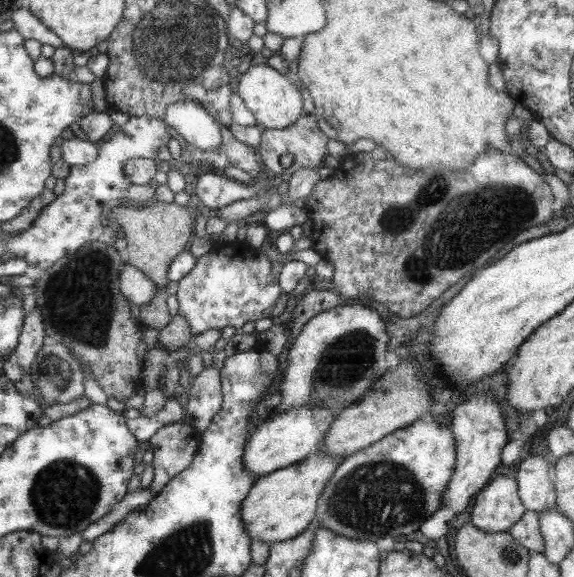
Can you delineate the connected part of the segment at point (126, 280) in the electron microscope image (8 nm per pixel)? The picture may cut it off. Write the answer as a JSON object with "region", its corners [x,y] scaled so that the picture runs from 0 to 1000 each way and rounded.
{"region":[[[214,456],[207,477],[207,499],[221,522],[246,532],[261,523],[263,513],[268,513],[270,494],[247,470]]]}

